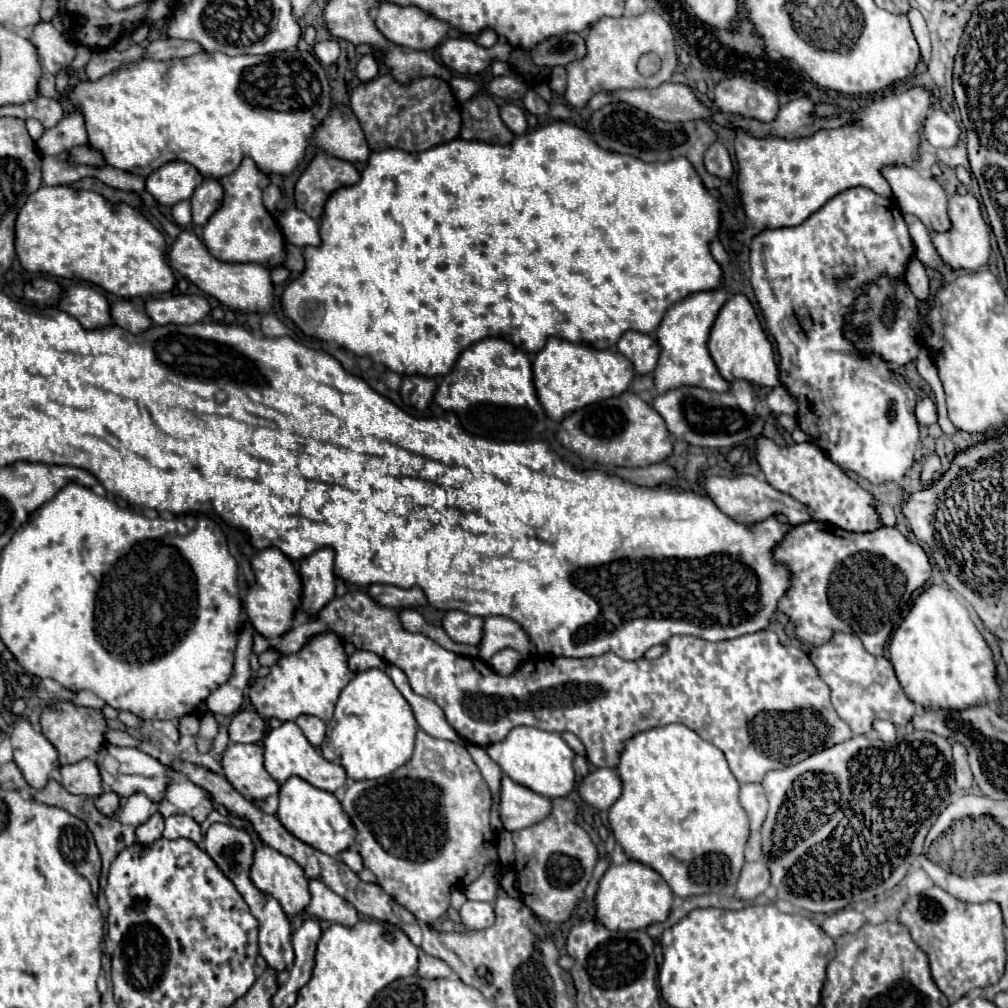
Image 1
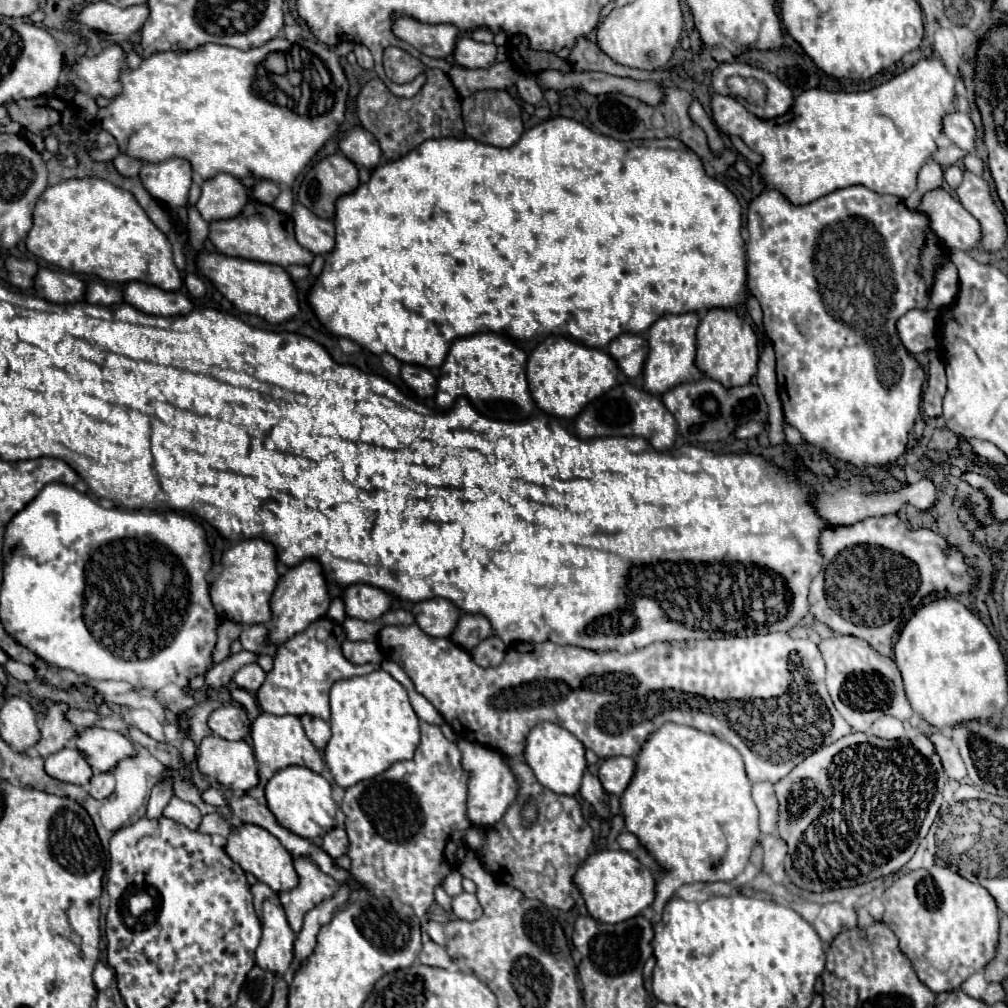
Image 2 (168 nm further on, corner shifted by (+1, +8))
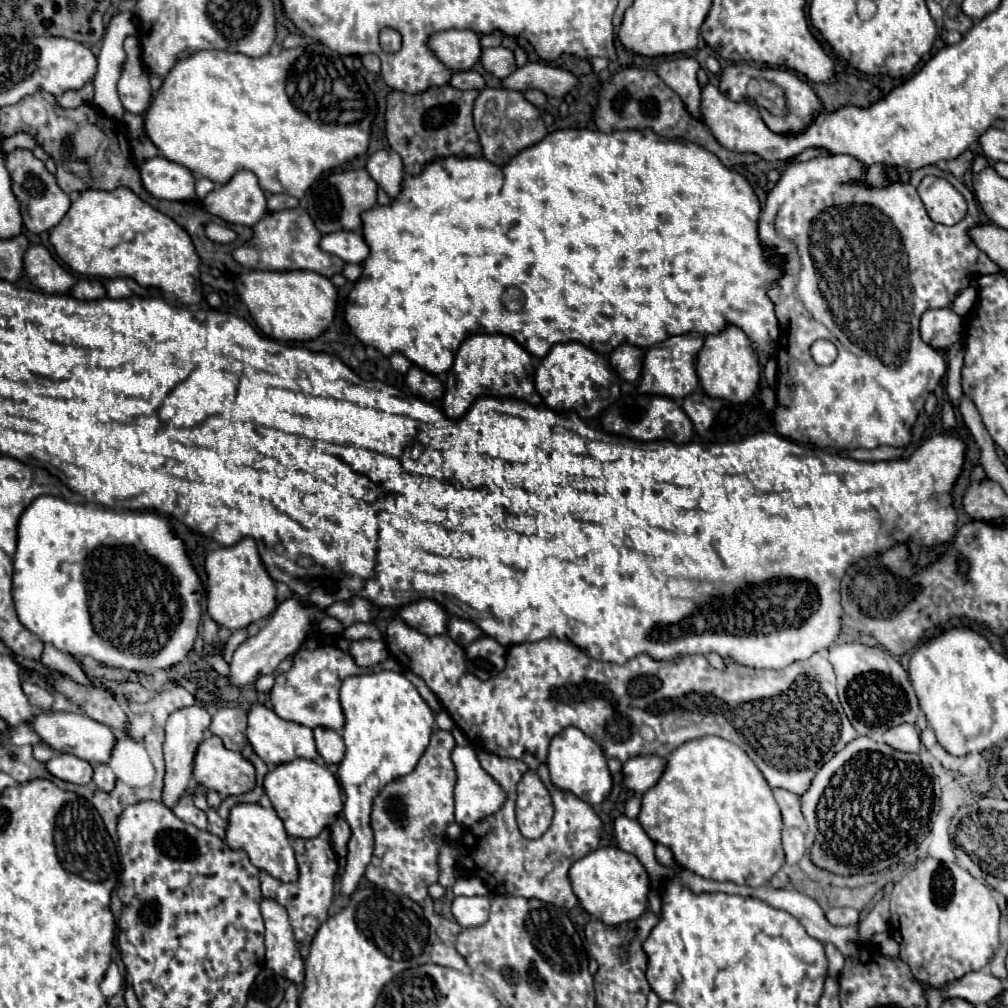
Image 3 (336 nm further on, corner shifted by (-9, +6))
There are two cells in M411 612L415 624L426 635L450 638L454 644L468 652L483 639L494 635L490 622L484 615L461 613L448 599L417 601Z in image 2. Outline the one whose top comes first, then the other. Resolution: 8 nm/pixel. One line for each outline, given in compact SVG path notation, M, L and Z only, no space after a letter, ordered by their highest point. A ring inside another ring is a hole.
M444 598L417 601L411 609L414 622L426 635L450 638L461 612L454 603Z
M461 613L450 640L469 652L491 635L494 635L492 627L484 615Z

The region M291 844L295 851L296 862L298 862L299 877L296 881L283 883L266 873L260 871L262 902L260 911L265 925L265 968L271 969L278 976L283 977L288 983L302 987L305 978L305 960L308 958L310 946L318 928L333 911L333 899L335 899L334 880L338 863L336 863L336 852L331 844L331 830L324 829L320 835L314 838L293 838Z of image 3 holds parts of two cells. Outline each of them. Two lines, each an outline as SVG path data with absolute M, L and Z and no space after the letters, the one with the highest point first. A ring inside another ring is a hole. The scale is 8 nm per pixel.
M324 829L320 835L314 838L293 838L291 844L295 851L296 862L298 862L299 877L296 881L283 883L266 873L260 871L262 898L272 898L278 901L288 912L290 924L297 940L299 953L302 960L309 955L310 946L318 928L333 911L333 899L335 899L334 880L338 863L336 863L336 852L331 844L331 830Z
M262 898L260 911L265 925L265 968L302 987L305 960L299 953L288 912L272 898Z

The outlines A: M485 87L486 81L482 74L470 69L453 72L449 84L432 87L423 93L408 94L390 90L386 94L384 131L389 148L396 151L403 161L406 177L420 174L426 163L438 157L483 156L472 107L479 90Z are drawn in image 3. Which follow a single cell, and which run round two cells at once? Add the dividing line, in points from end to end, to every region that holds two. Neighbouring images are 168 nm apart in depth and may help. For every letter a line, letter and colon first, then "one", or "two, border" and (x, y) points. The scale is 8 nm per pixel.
A: two, border (448, 84), (460, 89), (478, 90)

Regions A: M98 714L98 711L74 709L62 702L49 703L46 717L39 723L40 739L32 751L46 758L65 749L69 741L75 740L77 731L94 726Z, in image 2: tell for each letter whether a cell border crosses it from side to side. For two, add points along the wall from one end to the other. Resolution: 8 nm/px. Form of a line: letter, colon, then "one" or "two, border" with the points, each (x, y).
A: two, border (69, 707), (64, 713), (65, 718), (77, 730)

